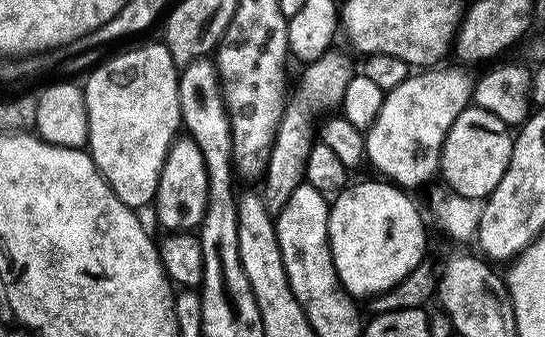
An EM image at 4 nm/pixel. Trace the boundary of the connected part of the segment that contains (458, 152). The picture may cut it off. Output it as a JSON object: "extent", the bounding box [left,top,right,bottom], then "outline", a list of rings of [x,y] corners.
{"extent":[439,107,514,199],"outline":[[[479,107],[464,109],[450,127],[440,148],[439,176],[444,176],[451,192],[470,199],[487,199],[491,197],[494,187],[502,183],[506,167],[510,163],[514,133],[510,126],[498,115]]]}

